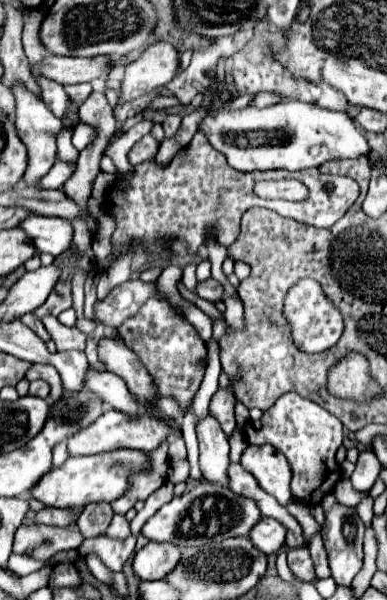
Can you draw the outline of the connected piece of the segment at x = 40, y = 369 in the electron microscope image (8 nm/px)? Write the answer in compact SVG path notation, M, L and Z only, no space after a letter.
M31 363L29 371L25 373L25 379L27 381L35 381L35 379L43 379L51 385L49 396L56 401L57 397L63 393L63 387L61 387L61 379L55 371L53 365L47 365L47 363Z

